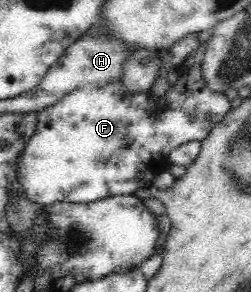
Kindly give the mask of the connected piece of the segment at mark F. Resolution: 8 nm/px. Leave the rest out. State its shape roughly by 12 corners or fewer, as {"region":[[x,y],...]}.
{"region":[[201,66],[38,113],[17,164],[42,206],[134,195],[230,111]]}

